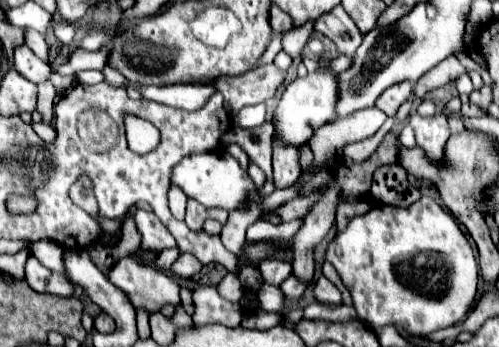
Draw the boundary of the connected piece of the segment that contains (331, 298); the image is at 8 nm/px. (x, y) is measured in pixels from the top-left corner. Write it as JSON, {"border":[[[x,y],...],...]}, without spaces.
{"border":[[[323,276],[315,282],[313,292],[315,292],[315,298],[319,302],[325,302],[325,304],[341,304],[343,302],[341,292],[327,278],[323,278]]]}

